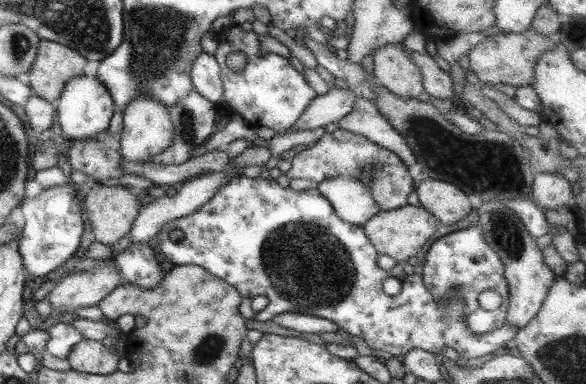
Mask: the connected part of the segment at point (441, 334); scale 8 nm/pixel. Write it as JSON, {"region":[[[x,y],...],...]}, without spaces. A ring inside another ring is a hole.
{"region":[[[233,177],[197,212],[165,224],[156,238],[159,252],[175,266],[200,266],[236,288],[243,298],[266,296],[269,304],[256,313],[254,319],[257,322],[267,322],[287,312],[326,318],[353,336],[363,338],[372,350],[385,350],[398,358],[413,349],[436,355],[443,352],[443,348],[455,348],[463,359],[481,358],[505,347],[517,334],[516,328],[510,324],[485,334],[471,332],[464,319],[463,297],[449,294],[447,305],[439,307],[418,273],[407,275],[402,271],[402,265],[396,265],[390,272],[381,269],[377,265],[379,254],[365,235],[364,228],[341,220],[318,189],[297,192],[291,187],[282,188],[270,178]],[[171,230],[182,230],[183,240],[172,242],[169,239]],[[389,276],[403,281],[401,292],[395,296],[383,291],[383,282]]]}

